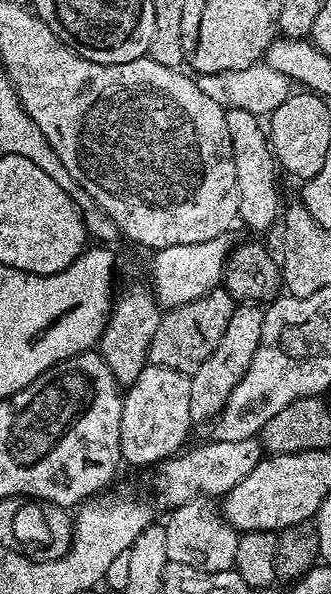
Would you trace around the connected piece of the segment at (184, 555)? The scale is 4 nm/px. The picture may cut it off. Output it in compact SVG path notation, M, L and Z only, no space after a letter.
M198 500L176 507L170 514L173 515L163 522L170 562L187 564L187 568L199 568L203 572L233 569L239 534L216 505Z

